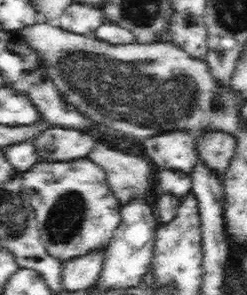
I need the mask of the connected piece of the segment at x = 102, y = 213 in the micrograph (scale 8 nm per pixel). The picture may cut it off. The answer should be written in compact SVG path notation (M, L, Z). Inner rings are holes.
M89 158L63 162L41 160L34 164L31 170L23 172L22 187L24 194L29 197L46 249L61 260L67 260L67 258L85 254L93 248L105 246L121 222L122 204L111 190L105 170L99 163Z

